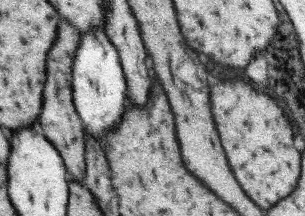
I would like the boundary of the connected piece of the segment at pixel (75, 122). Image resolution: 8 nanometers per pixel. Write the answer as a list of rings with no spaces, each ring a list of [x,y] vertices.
[[[61,16],[57,41],[47,57],[47,85],[43,91],[43,111],[39,131],[58,149],[67,168],[69,179],[82,181],[86,170],[86,133],[72,97],[72,63],[80,42],[80,31]]]

